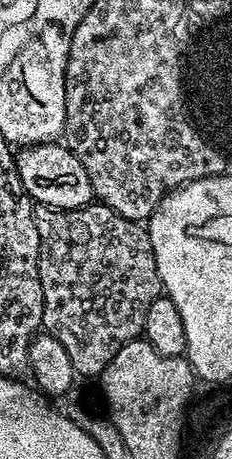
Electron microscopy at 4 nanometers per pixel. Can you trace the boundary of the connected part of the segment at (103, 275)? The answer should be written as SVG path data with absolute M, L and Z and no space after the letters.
M98 201L72 211L39 205L34 212L39 234L42 330L65 345L76 373L97 377L117 349L143 335L145 313L163 291L151 238L142 222L121 217Z

